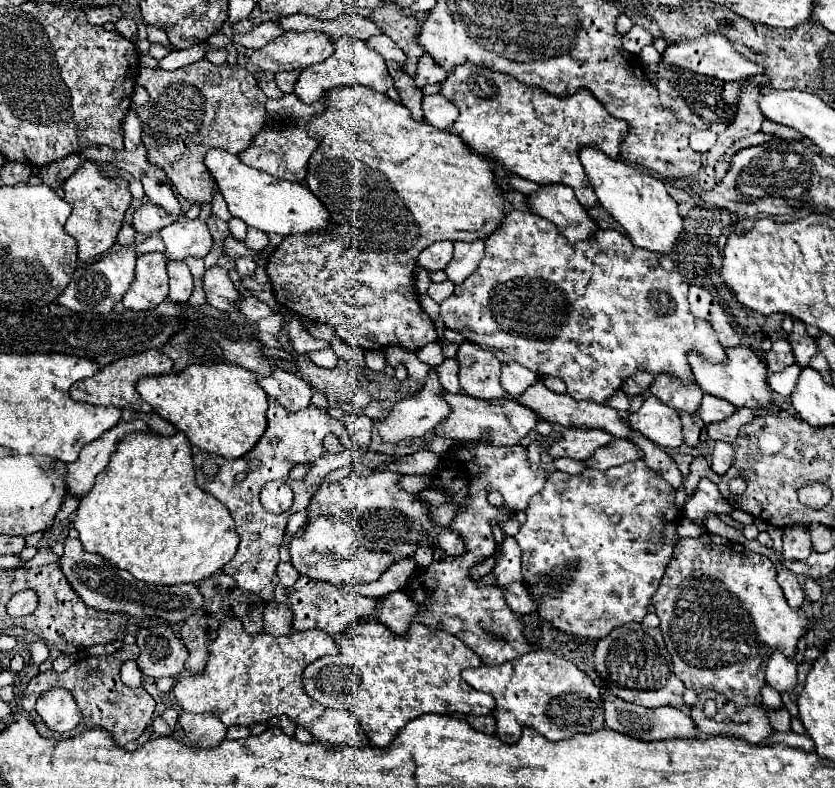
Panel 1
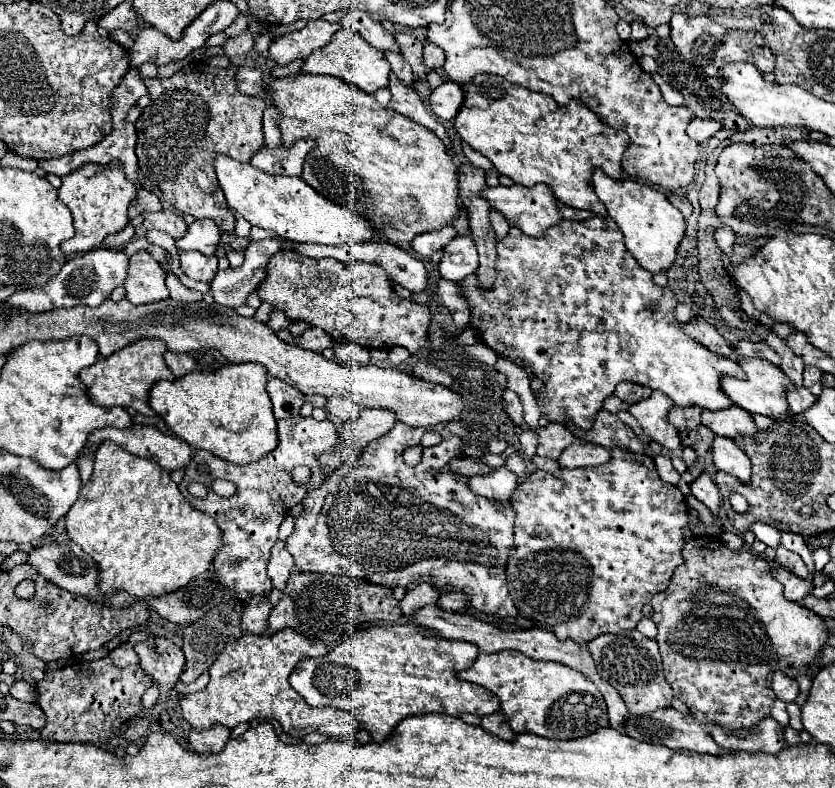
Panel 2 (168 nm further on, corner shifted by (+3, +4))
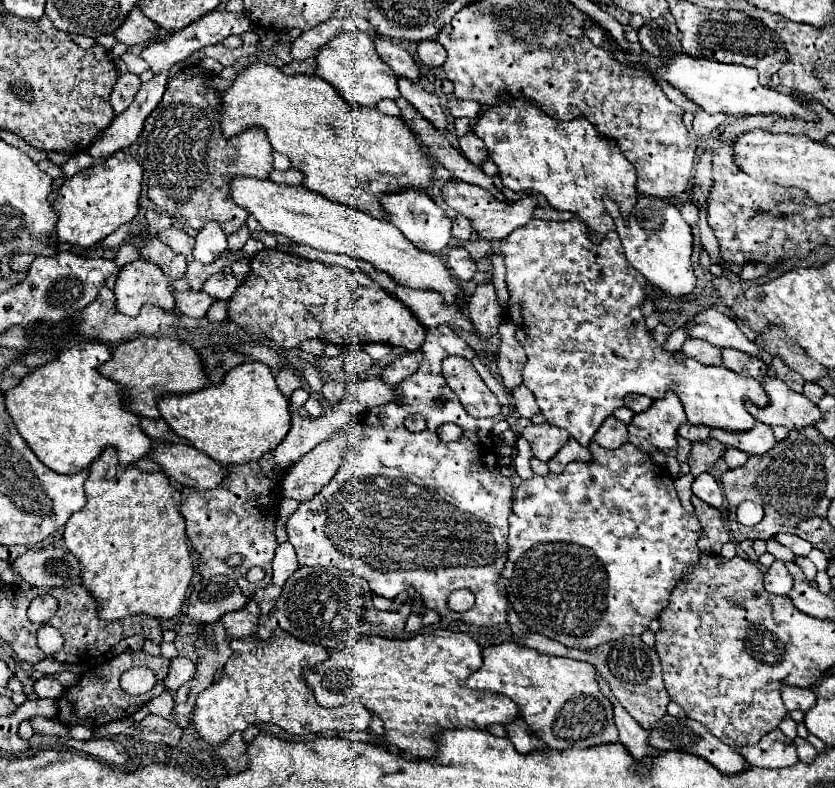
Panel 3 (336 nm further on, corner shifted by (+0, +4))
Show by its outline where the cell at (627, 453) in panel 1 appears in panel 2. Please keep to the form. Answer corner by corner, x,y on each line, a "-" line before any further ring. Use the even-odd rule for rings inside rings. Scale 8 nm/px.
571,444
571,448
563,450
563,456
559,456
561,468
579,468
579,466
599,466
609,460
609,450
597,444

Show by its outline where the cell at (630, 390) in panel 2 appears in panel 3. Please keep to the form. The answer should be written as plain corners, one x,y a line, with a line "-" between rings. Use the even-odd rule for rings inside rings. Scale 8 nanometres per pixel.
628,394
628,396
624,398
626,408
630,408
630,410
634,410
634,412
642,412
642,410
650,408
652,402
654,402
652,398
646,398
646,396
640,396
640,394

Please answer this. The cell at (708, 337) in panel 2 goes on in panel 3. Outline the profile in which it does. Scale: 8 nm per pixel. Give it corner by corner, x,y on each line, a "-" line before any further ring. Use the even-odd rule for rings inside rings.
688,338
682,344
682,352
686,356
694,356
698,362
702,364
710,364
710,366
720,366
722,364
722,350
712,346
706,340
698,340
698,338

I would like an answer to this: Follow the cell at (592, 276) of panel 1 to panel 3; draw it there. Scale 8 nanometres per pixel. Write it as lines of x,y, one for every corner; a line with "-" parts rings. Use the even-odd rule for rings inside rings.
534,218
526,228
518,228
502,240
501,253
510,294
506,306
508,320
516,324
516,340
524,346
528,358
524,384
534,392
548,424
568,430
574,440
588,446
602,420
624,406
626,394
662,398
670,388
682,400
690,424
726,430
750,430
754,426
756,420
746,412
744,398
754,404
766,404
762,384
756,378
742,376
726,366
706,366
688,356
676,360
674,352
664,350
654,340
642,314
648,282
628,264
616,230
594,244
588,236
588,226
580,218
572,218
570,222
544,222

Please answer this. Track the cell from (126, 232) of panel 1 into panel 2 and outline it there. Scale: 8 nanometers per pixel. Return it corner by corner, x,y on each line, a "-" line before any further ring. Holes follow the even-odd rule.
125,226
121,232
115,232
115,234
107,236
107,238
103,240
103,246
107,246
107,248
115,248
115,250
121,250
121,248
133,238
133,234
135,234
135,228
133,228
133,226

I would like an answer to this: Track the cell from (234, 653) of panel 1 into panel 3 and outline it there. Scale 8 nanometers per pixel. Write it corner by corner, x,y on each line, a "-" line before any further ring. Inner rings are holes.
278,630
278,636
272,634
268,640
232,640
232,656
224,666
224,674
218,682
206,688
192,712
192,724
196,726
202,740
208,744
220,744
232,732
244,732
252,724
274,722
284,728
288,734
318,734
326,730
358,730
364,732
370,724
370,712
364,704
350,702
338,708
322,708
316,704
310,694
306,682
302,680
302,672
306,664
318,664
328,658
324,646
306,644
296,640
292,634

